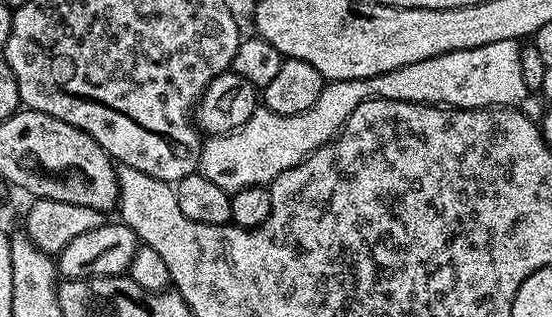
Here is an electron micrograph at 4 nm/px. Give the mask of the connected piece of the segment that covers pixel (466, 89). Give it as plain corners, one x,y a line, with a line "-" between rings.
519,40
492,41
492,45
480,45
474,49
460,49
450,53
440,53
438,57
428,57
428,61
416,61
412,65
404,65
400,69
392,69
388,73
380,73
371,79
336,79
323,86
320,97
312,109
304,109
304,113
281,115
272,113
264,105
260,105
236,129
223,135
211,135
202,144
198,171
208,181
220,185
220,189
231,193
245,187
264,187
269,185
284,169
292,169
300,165
316,149
326,146
338,136
343,125
352,117
356,105
369,99
395,99
409,103
428,103
457,107
461,110
477,107
512,107
517,108
528,92
525,89
520,65
521,46

